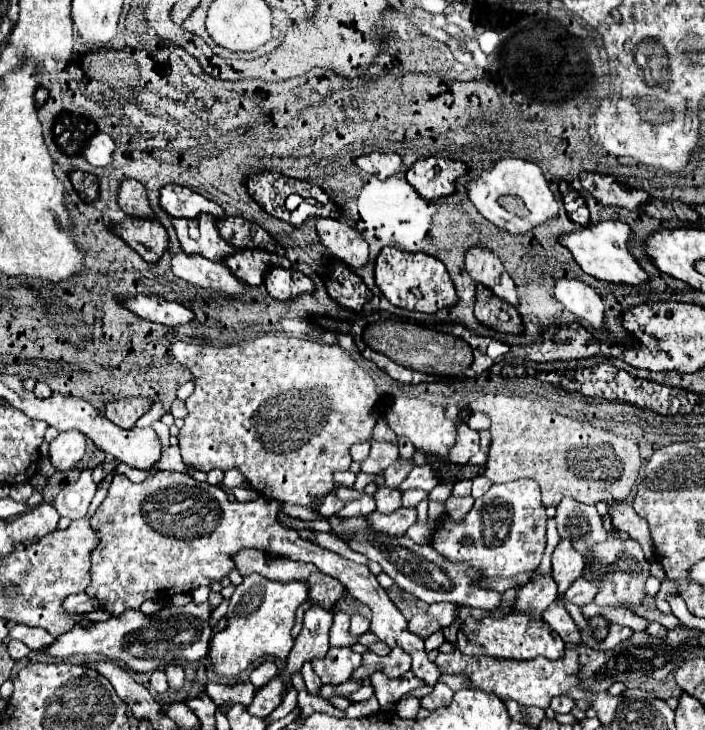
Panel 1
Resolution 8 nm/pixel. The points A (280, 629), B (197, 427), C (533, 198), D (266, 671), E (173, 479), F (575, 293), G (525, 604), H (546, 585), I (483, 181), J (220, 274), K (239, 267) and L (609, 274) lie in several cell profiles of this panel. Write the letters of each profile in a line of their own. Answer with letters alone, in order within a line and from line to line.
A
B
C I
D
E
F
G H
J
K
L

